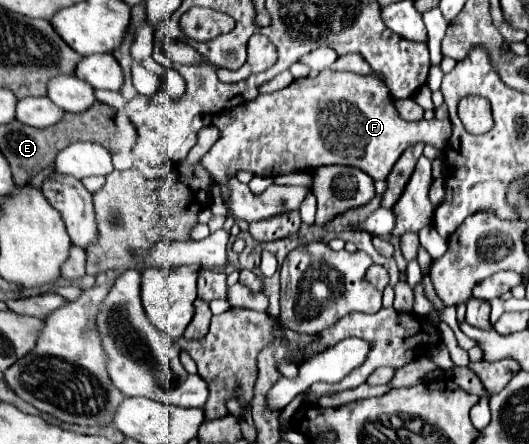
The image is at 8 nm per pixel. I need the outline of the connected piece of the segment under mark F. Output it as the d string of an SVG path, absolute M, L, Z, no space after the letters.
M324 70L312 80L294 80L284 90L214 114L212 124L220 128L220 140L200 160L210 178L224 184L238 170L274 178L292 170L312 172L312 168L344 164L360 168L374 180L386 180L408 146L416 142L434 144L436 148L448 146L452 134L450 120L402 120L388 90L372 76Z

